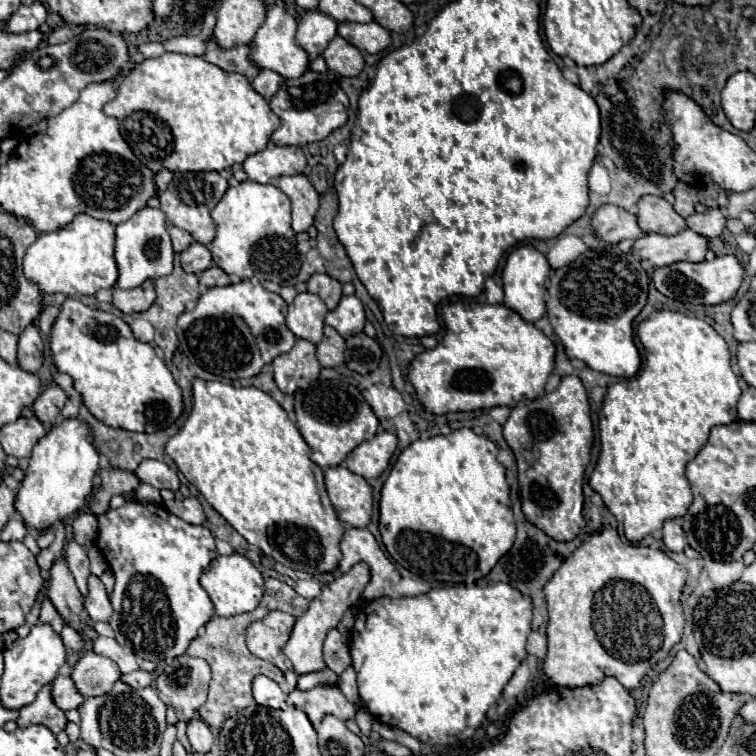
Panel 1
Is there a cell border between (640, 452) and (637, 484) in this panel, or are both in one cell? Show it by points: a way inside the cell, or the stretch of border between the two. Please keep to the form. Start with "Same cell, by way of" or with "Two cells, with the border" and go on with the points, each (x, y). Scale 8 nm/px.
Same cell, by way of (650, 456), (644, 474)

